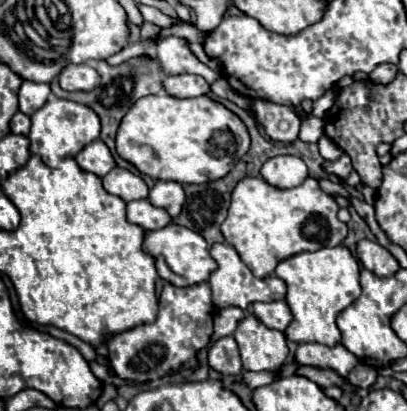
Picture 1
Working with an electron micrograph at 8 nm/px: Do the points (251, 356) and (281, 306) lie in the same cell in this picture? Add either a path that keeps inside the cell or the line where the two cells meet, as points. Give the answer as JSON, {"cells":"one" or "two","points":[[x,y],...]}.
{"cells":"two","points":[[250,312],[257,319],[259,319],[259,321],[261,321],[263,325],[269,327],[269,329],[276,329],[277,331],[284,332]]}

